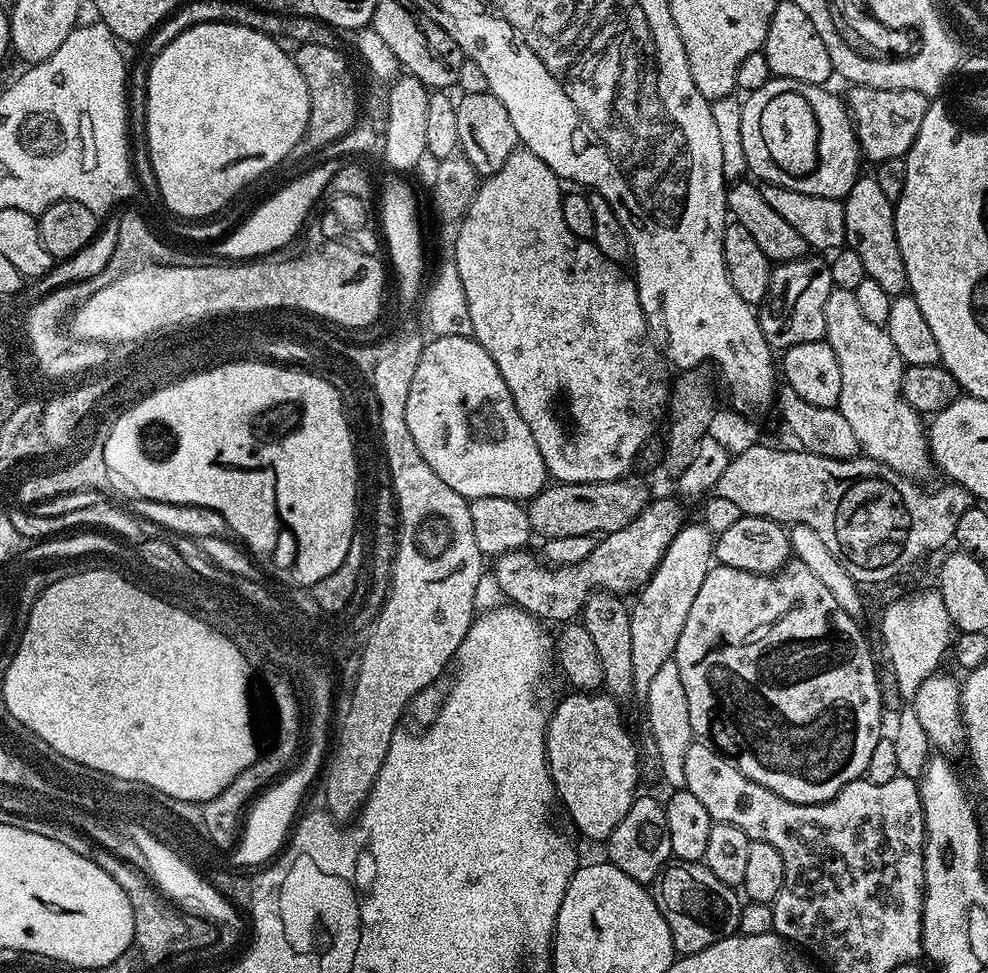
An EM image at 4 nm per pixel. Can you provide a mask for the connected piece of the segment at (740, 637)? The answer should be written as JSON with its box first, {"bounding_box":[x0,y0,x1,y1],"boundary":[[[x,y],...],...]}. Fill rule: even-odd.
{"bounding_box":[674,562,884,804],"boundary":[[[789,562],[782,571],[771,576],[750,574],[746,570],[734,570],[730,566],[716,564],[706,574],[706,582],[698,590],[698,598],[690,606],[686,626],[678,634],[678,646],[674,657],[678,674],[682,674],[682,690],[686,690],[686,708],[690,710],[692,735],[697,741],[709,744],[716,753],[726,757],[746,778],[774,790],[782,798],[795,804],[827,804],[850,782],[861,779],[870,766],[870,754],[882,739],[880,719],[884,716],[884,704],[880,701],[880,680],[876,677],[876,660],[872,648],[859,628],[857,617],[846,614],[838,602],[799,562]]]}

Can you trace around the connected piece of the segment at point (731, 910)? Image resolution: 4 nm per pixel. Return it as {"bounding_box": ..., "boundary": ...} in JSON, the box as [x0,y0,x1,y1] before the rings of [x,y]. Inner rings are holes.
{"bounding_box":[650,862,741,956],"boundary":[[[676,862],[665,867],[656,877],[650,891],[658,910],[662,910],[662,918],[666,918],[666,926],[670,926],[672,941],[680,956],[706,950],[706,946],[714,946],[714,942],[737,935],[741,897],[733,885],[714,878],[714,874],[702,862]]]}

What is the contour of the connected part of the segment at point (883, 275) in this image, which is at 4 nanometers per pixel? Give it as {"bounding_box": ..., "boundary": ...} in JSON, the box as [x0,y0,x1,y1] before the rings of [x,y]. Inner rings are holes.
{"bounding_box":[842,175,908,297],"boundary":[[[861,175],[842,201],[846,214],[845,245],[858,254],[869,280],[878,282],[890,297],[902,296],[908,292],[906,266],[902,262],[902,250],[898,250],[898,238],[894,230],[896,210],[894,203],[882,194],[881,187],[871,175]]]}

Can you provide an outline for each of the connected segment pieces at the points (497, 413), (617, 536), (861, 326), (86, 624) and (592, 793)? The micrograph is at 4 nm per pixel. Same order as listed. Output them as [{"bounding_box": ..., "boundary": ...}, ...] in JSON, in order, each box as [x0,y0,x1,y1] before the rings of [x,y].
[{"bounding_box":[406,336,549,502],"boundary":[[[437,336],[425,343],[422,358],[418,358],[418,370],[414,370],[414,378],[410,378],[406,426],[410,426],[418,454],[430,462],[430,470],[434,470],[450,490],[469,501],[493,496],[527,502],[549,483],[546,462],[542,454],[538,454],[538,444],[534,442],[530,428],[522,422],[510,390],[502,374],[498,374],[498,366],[494,366],[494,358],[490,358],[471,336]]]},{"bounding_box":[494,499,686,622],"boundary":[[[653,499],[644,507],[642,514],[638,514],[638,518],[630,522],[630,526],[622,526],[622,530],[607,533],[603,538],[597,539],[595,550],[577,564],[540,568],[541,561],[536,561],[528,550],[497,556],[494,560],[496,584],[512,599],[509,601],[515,607],[541,622],[575,621],[592,592],[625,594],[624,592],[635,593],[643,588],[654,574],[658,562],[662,562],[670,542],[674,542],[686,523],[684,512],[680,509],[681,501],[676,500]]]},{"bounding_box":[826,288,934,482],"boundary":[[[833,288],[826,298],[826,330],[828,345],[838,354],[838,370],[842,370],[842,394],[838,405],[842,418],[854,429],[860,452],[869,460],[890,466],[913,482],[924,482],[934,472],[934,461],[928,450],[926,424],[921,413],[904,401],[900,383],[906,367],[894,350],[887,327],[870,322],[858,310],[858,298],[850,290]]]},{"bounding_box":[2,570,252,802],"boundary":[[[86,570],[70,575],[64,574],[53,579],[34,602],[20,632],[20,645],[4,672],[2,708],[18,718],[18,722],[29,727],[38,738],[49,743],[64,758],[73,759],[96,771],[120,772],[120,777],[142,783],[153,793],[170,798],[199,802],[209,800],[212,792],[221,792],[225,789],[225,784],[234,782],[238,764],[245,757],[252,756],[248,712],[244,712],[244,660],[236,656],[236,648],[232,648],[228,640],[220,640],[220,636],[216,636],[216,632],[208,632],[204,624],[188,620],[184,612],[175,612],[164,604],[156,604],[156,600],[136,592],[136,588],[128,588],[128,584],[124,584],[124,580],[116,580],[116,576],[104,576],[104,572]]]},{"bounding_box":[544,691,642,842],"boundary":[[[573,691],[572,696],[568,696],[560,705],[557,706],[553,712],[550,712],[550,719],[546,724],[546,739],[544,741],[544,748],[548,752],[548,772],[552,776],[552,787],[555,795],[564,803],[564,808],[568,811],[568,816],[572,819],[572,824],[585,836],[588,840],[600,840],[600,842],[607,841],[610,834],[614,834],[614,826],[618,826],[618,822],[622,822],[622,818],[626,818],[626,810],[630,810],[630,806],[636,801],[638,789],[636,783],[640,780],[640,772],[642,773],[642,764],[638,759],[638,744],[630,733],[624,729],[624,720],[620,717],[621,705],[617,703],[613,697],[607,694],[593,694],[591,692]]]}]

